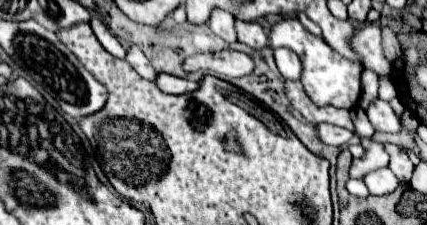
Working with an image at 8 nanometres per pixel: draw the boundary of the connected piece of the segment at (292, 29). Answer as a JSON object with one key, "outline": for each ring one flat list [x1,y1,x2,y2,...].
{"outline":[[284,19,280,23,276,23,270,31,270,47,288,47,292,49,300,61,302,61,302,75,300,75,300,83,304,85,304,91,308,95,308,99,312,99,314,105,318,107,338,107,338,109,354,109,358,105,360,99,360,75,364,71,364,67,358,61,340,57,334,49,328,47,326,41,314,37,310,31,306,31,302,27,302,23,298,19]]}

